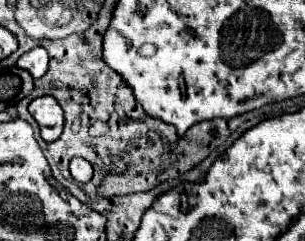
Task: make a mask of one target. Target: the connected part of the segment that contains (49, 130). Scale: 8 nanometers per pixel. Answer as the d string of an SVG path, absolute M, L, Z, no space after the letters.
M50 95L46 97L36 97L28 105L28 111L40 125L40 135L46 143L56 141L62 135L64 129L64 111L58 105L58 101Z

